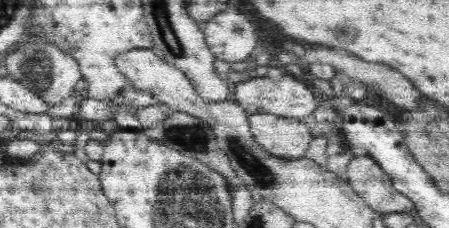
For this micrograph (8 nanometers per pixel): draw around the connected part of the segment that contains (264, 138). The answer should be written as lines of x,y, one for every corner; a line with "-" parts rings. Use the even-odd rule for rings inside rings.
271,112
249,114
249,126
255,140
272,155
284,159
305,157
312,141
306,120
272,115

